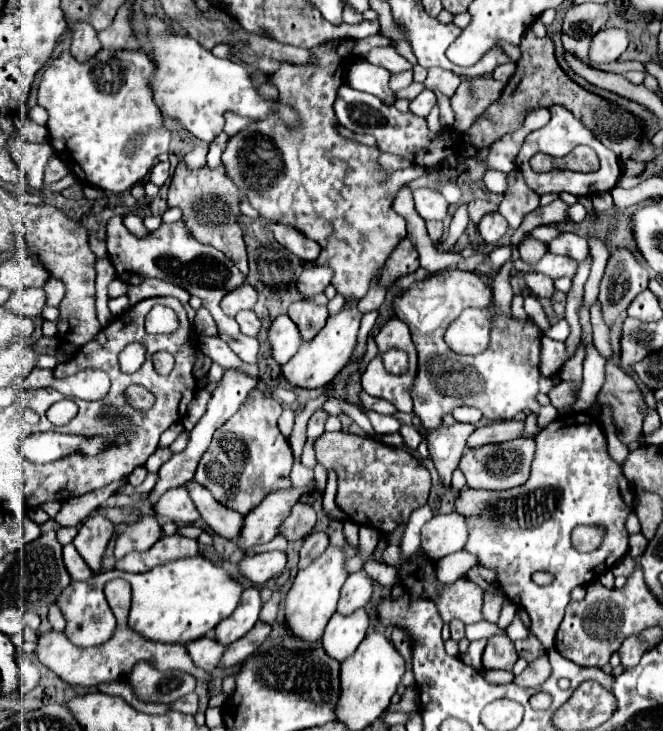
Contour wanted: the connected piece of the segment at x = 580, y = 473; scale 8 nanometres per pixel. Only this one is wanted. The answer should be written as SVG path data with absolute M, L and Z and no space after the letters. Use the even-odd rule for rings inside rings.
M576 412L576 414L568 414L568 416L560 416L556 418L554 422L550 422L544 430L540 430L536 434L536 458L532 462L532 474L528 478L528 482L524 486L516 486L516 488L510 488L510 490L504 490L504 492L488 492L488 490L474 490L474 488L464 488L460 490L460 496L454 500L454 512L458 512L460 516L466 518L466 524L468 524L468 540L466 540L466 546L464 550L474 554L478 558L478 564L484 566L484 568L490 568L490 570L496 570L496 578L498 578L498 586L504 590L506 598L510 602L514 602L516 606L524 608L528 614L530 614L530 620L532 620L532 634L542 642L542 646L548 650L554 646L554 634L564 618L564 610L568 606L568 600L570 600L570 592L576 588L576 586L584 586L584 584L590 584L592 580L596 580L600 576L600 572L604 572L604 568L614 568L614 564L626 556L628 552L628 532L624 528L624 522L634 506L634 492L630 490L630 482L626 480L626 476L622 474L622 468L608 456L606 452L606 440L604 440L604 434L600 430L600 424L598 420L588 414L588 412ZM578 524L590 524L590 526L604 526L606 528L606 534L604 534L604 540L602 544L594 550L594 552L588 552L588 554L580 554L578 550L572 548L570 544L570 532L574 530L574 526ZM534 572L550 572L554 576L554 580L548 584L548 586L538 586L532 582L532 574Z

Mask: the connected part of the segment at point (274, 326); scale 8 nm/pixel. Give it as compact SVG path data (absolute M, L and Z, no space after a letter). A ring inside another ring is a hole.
M282 314L272 320L268 330L268 342L270 342L272 358L280 364L286 364L298 352L302 338L296 324L286 314Z

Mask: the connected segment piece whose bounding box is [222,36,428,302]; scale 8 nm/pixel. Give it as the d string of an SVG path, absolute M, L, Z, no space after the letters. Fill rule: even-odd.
M370 36L364 40L332 40L332 44L320 44L320 48L310 48L310 64L298 66L290 62L282 62L280 68L268 76L268 84L278 88L278 104L288 104L290 108L296 108L296 116L300 116L300 128L296 132L288 132L288 126L276 112L272 116L266 116L264 120L254 120L248 128L240 130L236 136L232 136L226 144L226 150L222 152L222 164L230 176L230 180L240 188L242 194L248 196L248 202L252 208L260 214L260 218L268 222L280 222L286 226L298 228L304 236L310 240L316 240L322 246L322 252L316 260L304 262L304 268L312 266L330 266L334 270L332 286L348 300L360 300L366 296L370 288L370 280L374 274L384 266L392 250L398 246L400 240L406 236L406 222L402 216L398 216L392 210L392 200L400 186L406 182L422 176L428 172L426 168L406 168L396 172L386 172L380 168L378 148L364 146L356 140L348 140L338 132L338 120L334 116L334 100L338 88L344 84L344 72L348 60L344 56L354 54L356 58L366 58L366 54L372 48L378 46L392 46L402 54L410 64L416 64L416 56L408 42L404 40L392 40L386 36Z

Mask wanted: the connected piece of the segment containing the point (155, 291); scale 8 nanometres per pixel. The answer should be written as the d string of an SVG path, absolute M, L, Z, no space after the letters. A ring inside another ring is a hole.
M142 280L136 286L128 286L128 300L130 306L134 306L140 300L161 296L174 296L182 302L182 306L188 304L190 294L184 292L184 288L176 288L174 284L164 284L164 280Z

